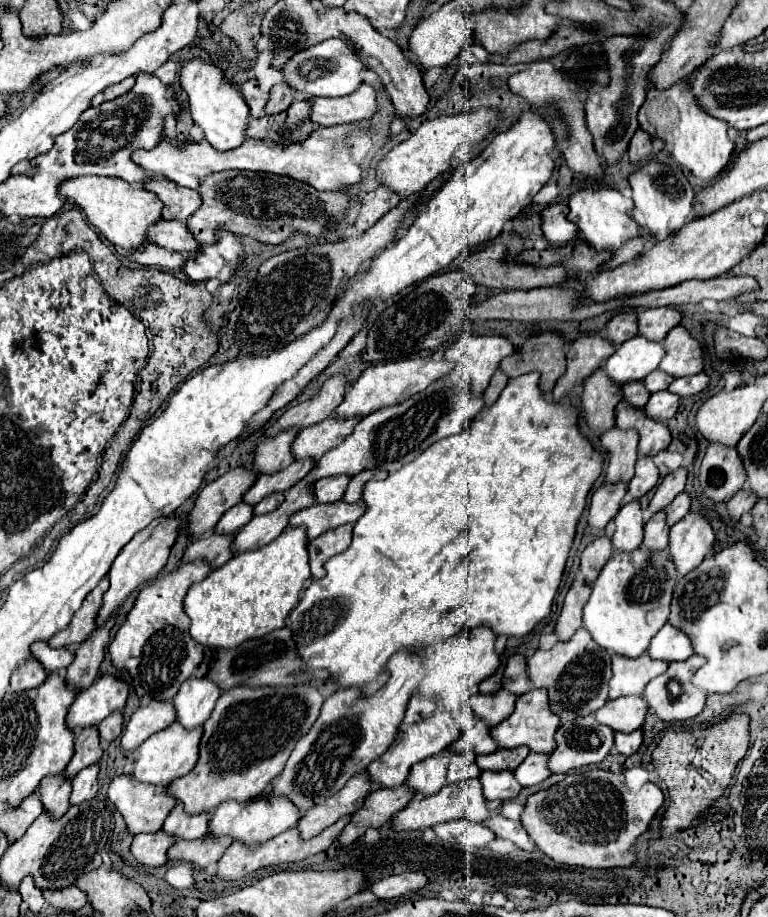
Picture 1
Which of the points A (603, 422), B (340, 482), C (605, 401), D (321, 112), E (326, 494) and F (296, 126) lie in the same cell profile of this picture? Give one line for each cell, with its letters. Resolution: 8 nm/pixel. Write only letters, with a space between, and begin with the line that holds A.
A C
B E
D
F

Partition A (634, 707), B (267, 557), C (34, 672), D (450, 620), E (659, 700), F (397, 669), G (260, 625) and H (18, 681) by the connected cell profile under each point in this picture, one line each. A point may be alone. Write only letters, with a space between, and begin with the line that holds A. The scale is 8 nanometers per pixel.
A
B G
C H
D
E
F

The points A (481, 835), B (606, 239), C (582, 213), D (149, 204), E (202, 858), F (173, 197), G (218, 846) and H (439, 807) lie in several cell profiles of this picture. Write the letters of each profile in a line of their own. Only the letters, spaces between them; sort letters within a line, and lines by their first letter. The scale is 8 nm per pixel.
A
B C
D
E G
F
H

